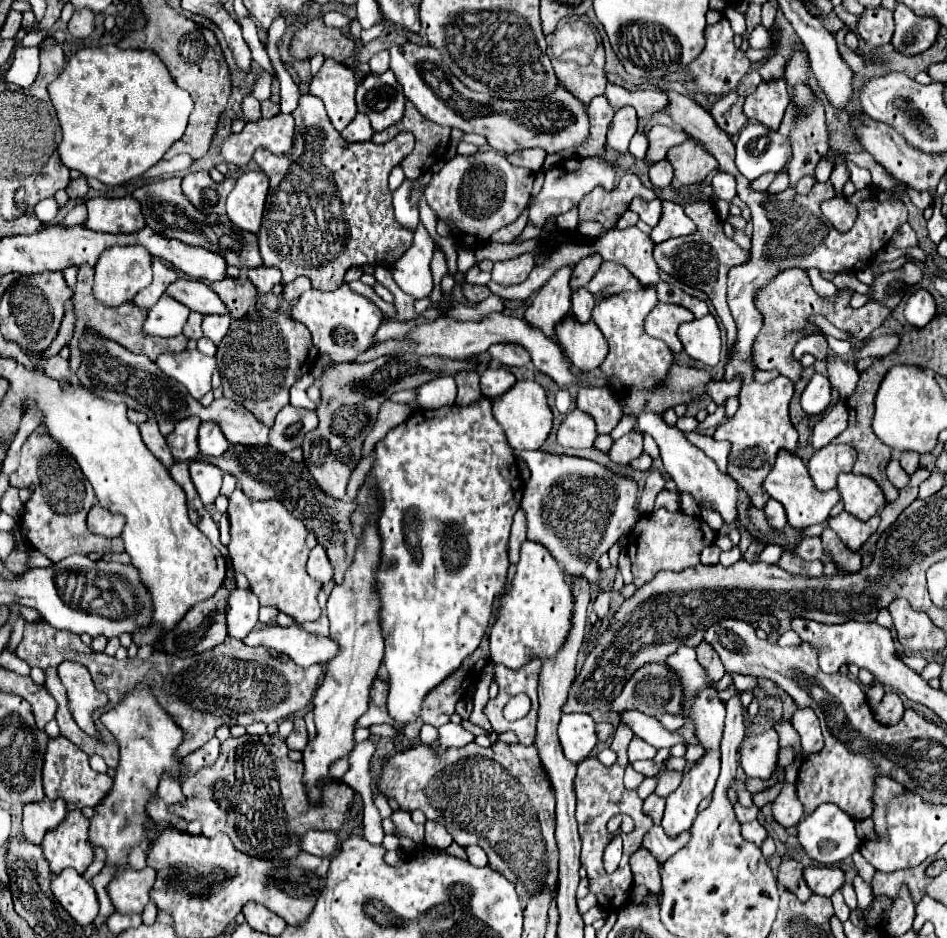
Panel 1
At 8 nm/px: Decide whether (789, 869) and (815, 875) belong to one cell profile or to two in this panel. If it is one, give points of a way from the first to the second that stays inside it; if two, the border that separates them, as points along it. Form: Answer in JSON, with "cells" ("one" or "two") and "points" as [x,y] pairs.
{"cells":"two","points":[[803,869],[804,880],[806,881],[806,884],[808,885],[808,888],[812,891],[813,895]]}

